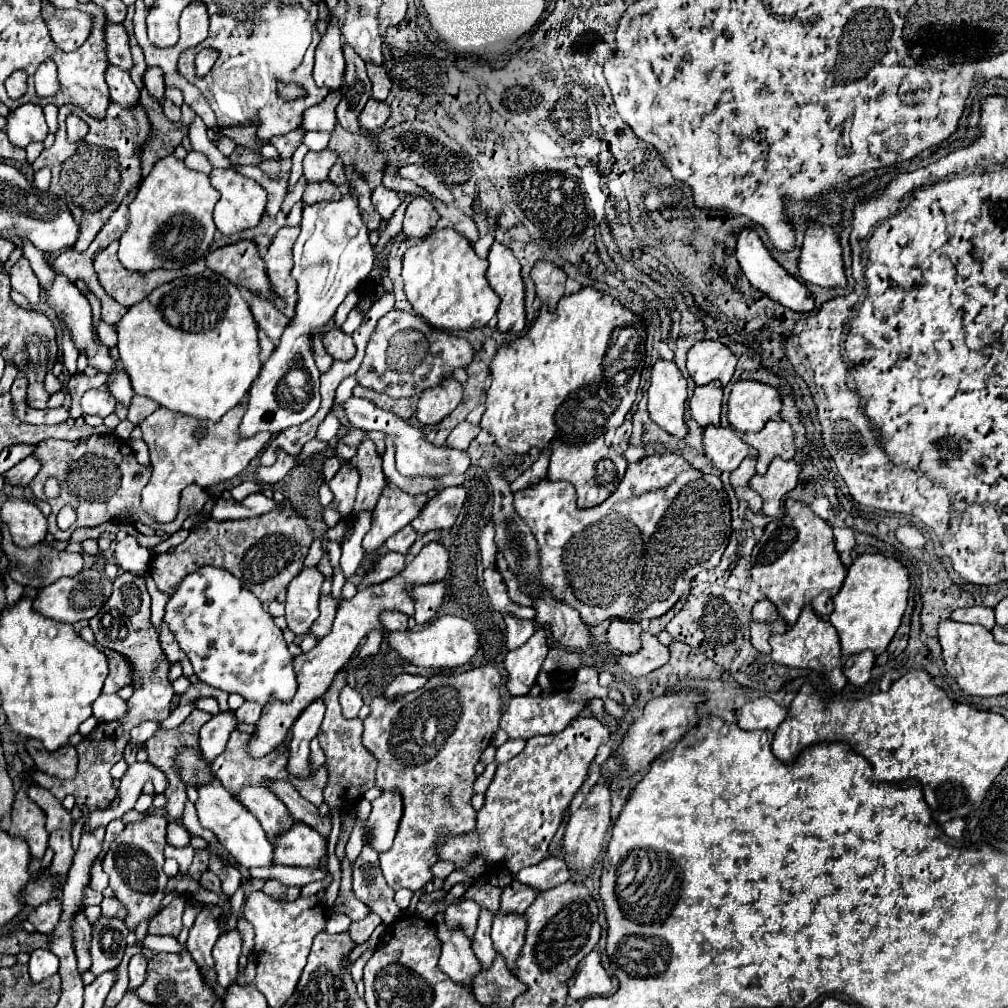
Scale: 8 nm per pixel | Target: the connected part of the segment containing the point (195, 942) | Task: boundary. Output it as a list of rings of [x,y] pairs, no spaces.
[[[203,908],[197,918],[195,918],[195,924],[193,928],[188,930],[183,928],[179,936],[178,941],[185,944],[187,941],[187,950],[189,954],[193,956],[193,960],[197,962],[199,970],[201,970],[201,976],[205,980],[205,984],[209,988],[213,988],[213,984],[217,982],[217,974],[215,974],[215,960],[211,956],[211,948],[215,946],[217,938],[219,938],[219,926],[217,926],[217,920],[213,920],[209,916],[209,908]]]

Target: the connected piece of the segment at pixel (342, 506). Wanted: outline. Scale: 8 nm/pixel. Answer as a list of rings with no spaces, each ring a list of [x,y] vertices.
[[[351,464],[341,466],[341,470],[333,476],[333,480],[329,482],[329,488],[333,492],[333,506],[335,510],[345,518],[353,512],[353,504],[355,504],[355,492],[357,492],[357,484],[359,484],[359,474],[355,468],[351,468]]]

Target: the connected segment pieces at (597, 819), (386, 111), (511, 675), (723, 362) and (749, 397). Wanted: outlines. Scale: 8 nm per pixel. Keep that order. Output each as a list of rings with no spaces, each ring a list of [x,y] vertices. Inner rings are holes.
[[[601,778],[585,796],[581,808],[577,812],[571,814],[569,822],[567,822],[567,830],[565,830],[565,862],[571,868],[571,876],[575,882],[583,882],[583,878],[591,872],[593,862],[597,860],[597,856],[601,854],[601,846],[605,840],[605,832],[611,824],[609,818],[609,810],[611,810],[611,788],[609,784]]]
[[[369,98],[369,102],[365,104],[365,110],[361,112],[361,126],[373,132],[387,122],[389,114],[391,114],[391,108],[385,102],[377,102],[375,98]]]
[[[539,630],[525,642],[525,646],[509,652],[505,656],[505,672],[507,672],[507,694],[509,696],[525,696],[533,688],[537,674],[541,670],[543,660],[547,658],[547,642],[545,632]]]
[[[703,340],[697,342],[687,354],[687,370],[699,386],[705,386],[713,380],[719,380],[723,386],[727,386],[735,372],[735,364],[735,354],[723,342]]]
[[[741,380],[729,396],[729,422],[739,432],[759,432],[781,412],[781,396],[773,386]]]

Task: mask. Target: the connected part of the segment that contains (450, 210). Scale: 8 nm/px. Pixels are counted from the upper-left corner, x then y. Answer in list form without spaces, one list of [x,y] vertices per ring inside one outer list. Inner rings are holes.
[[[437,202],[435,206],[439,208],[439,214],[441,214],[441,216],[445,216],[447,220],[453,222],[453,226],[457,228],[459,234],[463,234],[465,238],[469,238],[471,244],[477,242],[477,238],[479,238],[477,226],[475,226],[475,222],[473,222],[469,216],[465,216],[465,214],[463,214],[459,208],[455,208],[455,206],[445,206],[445,204],[439,204],[439,202]]]

